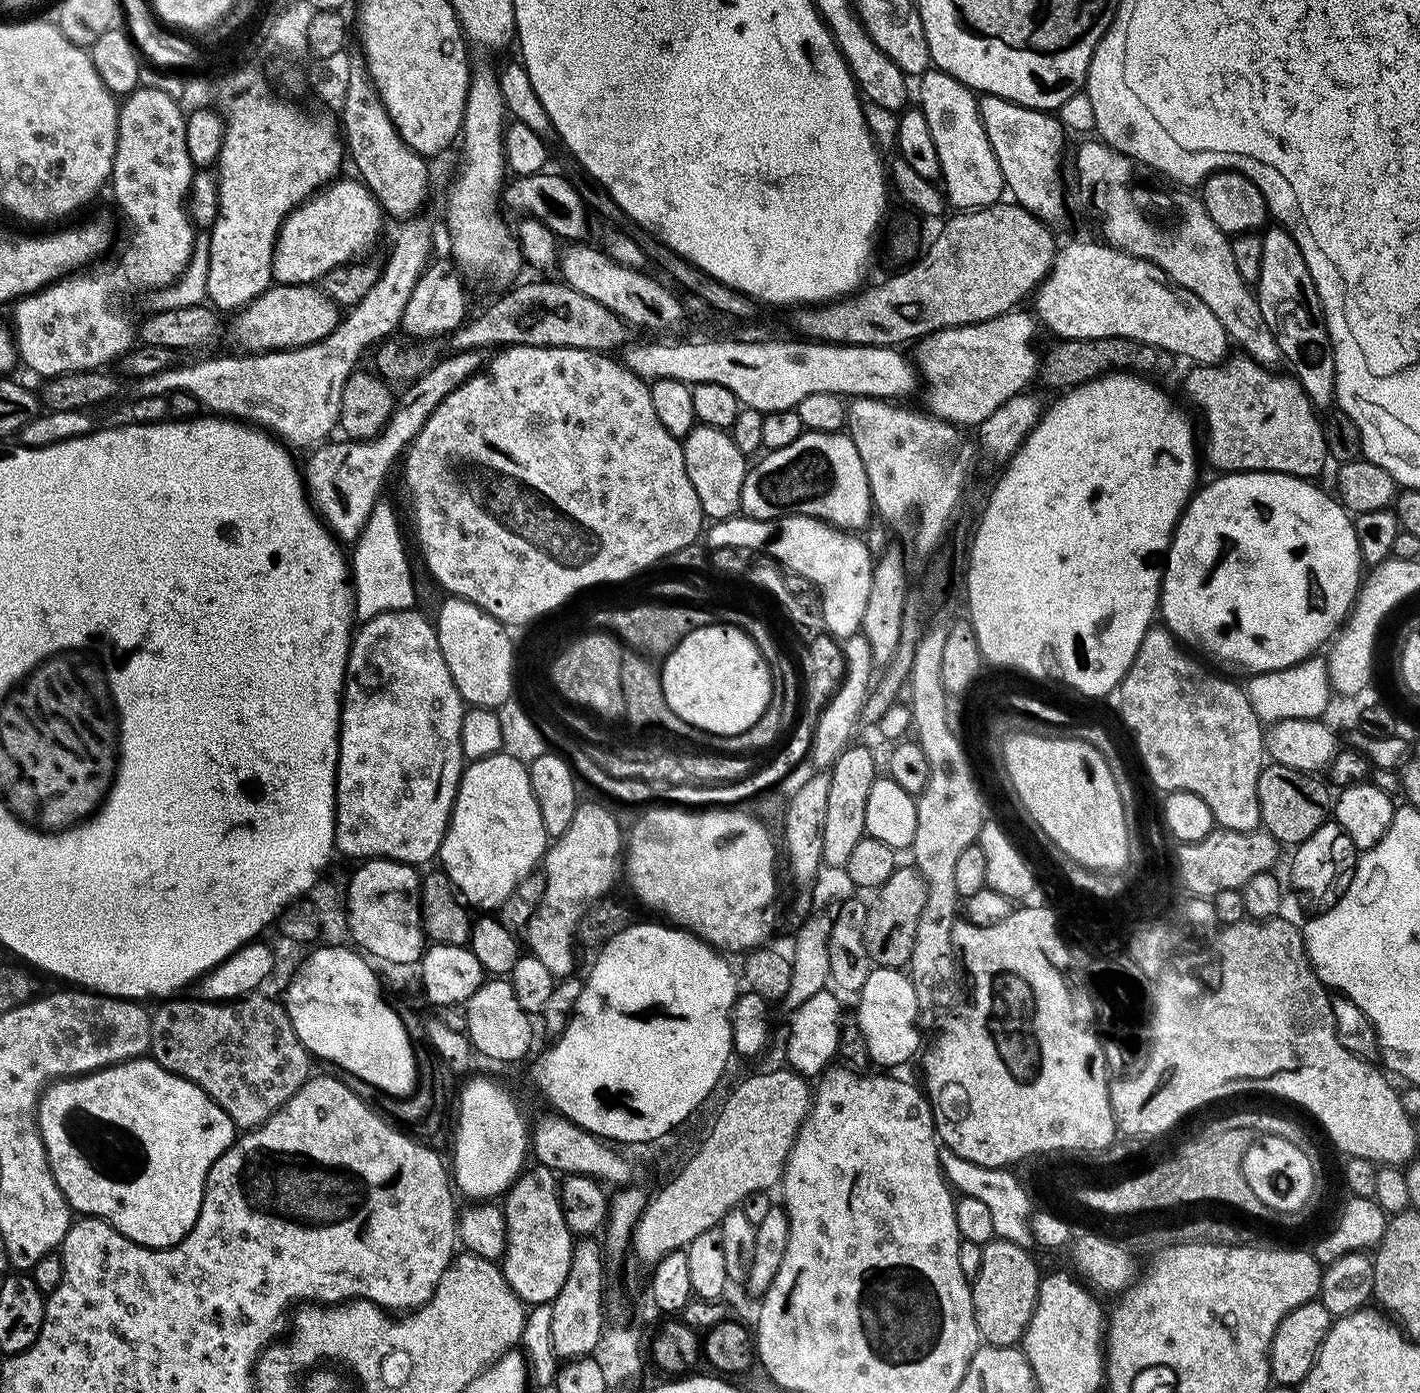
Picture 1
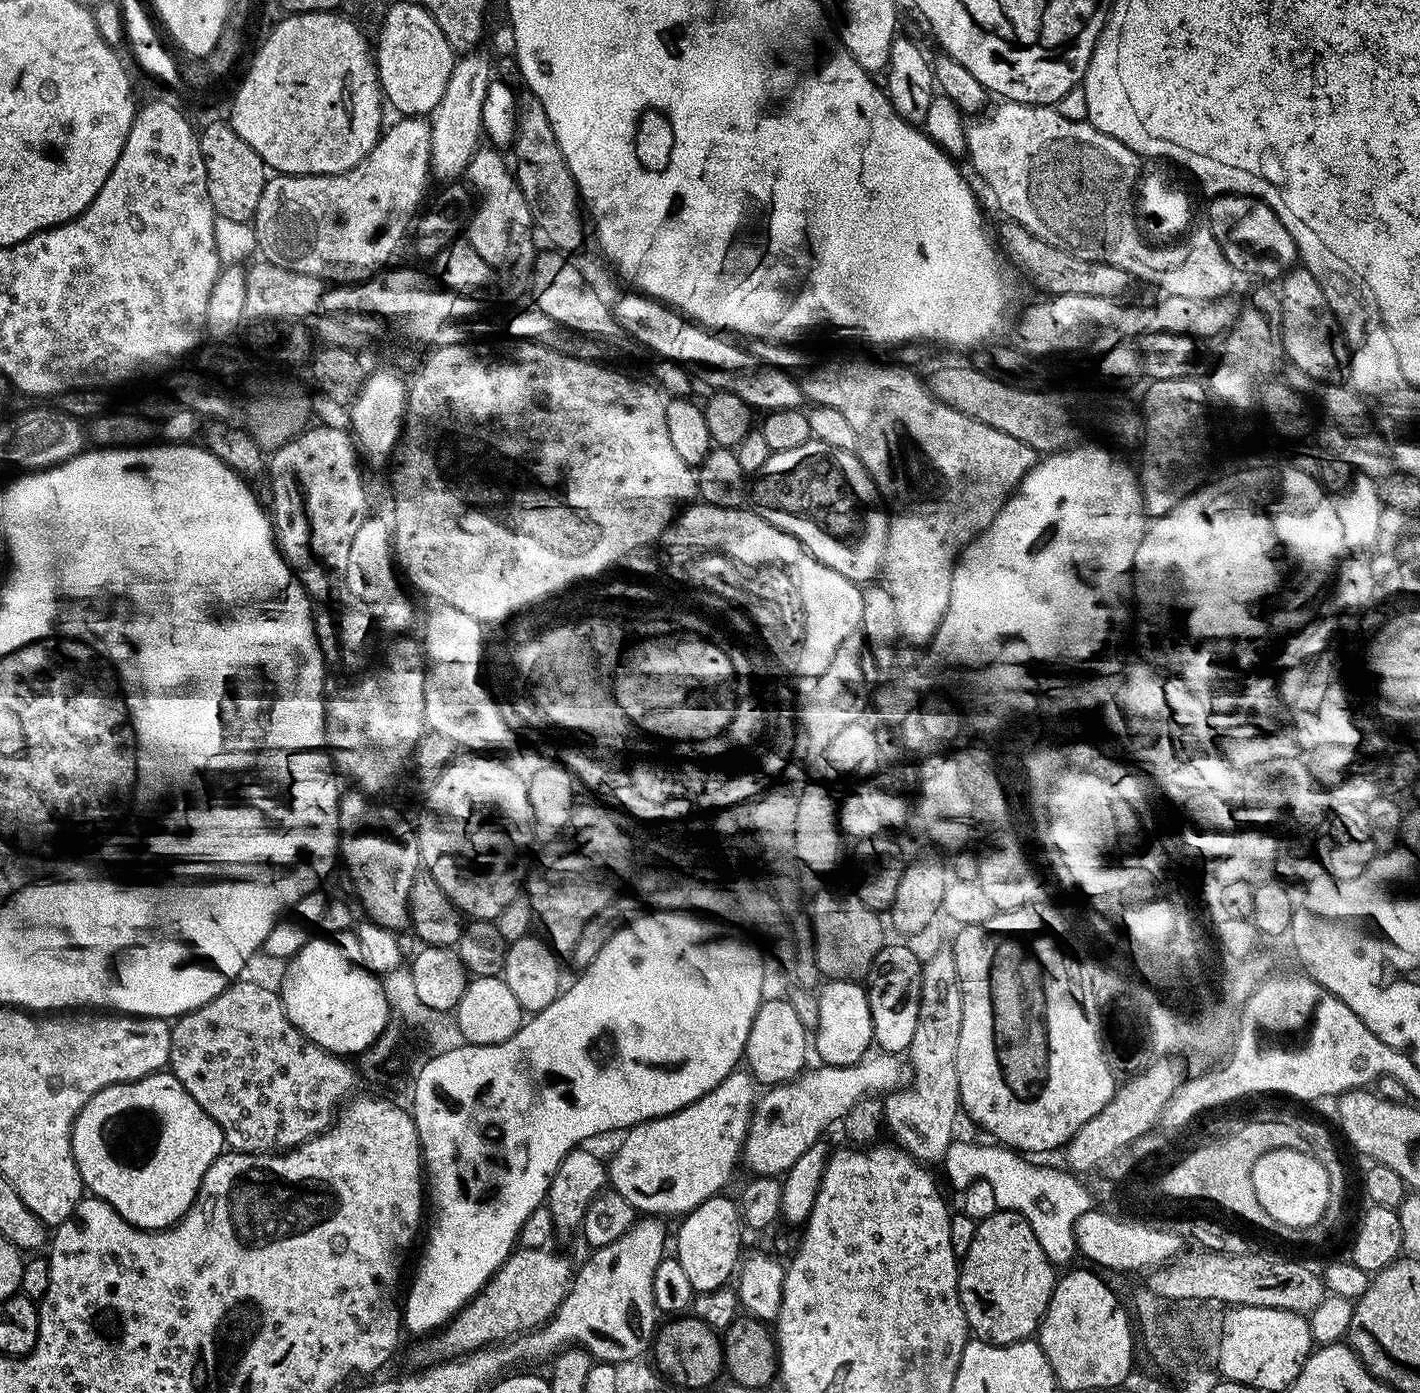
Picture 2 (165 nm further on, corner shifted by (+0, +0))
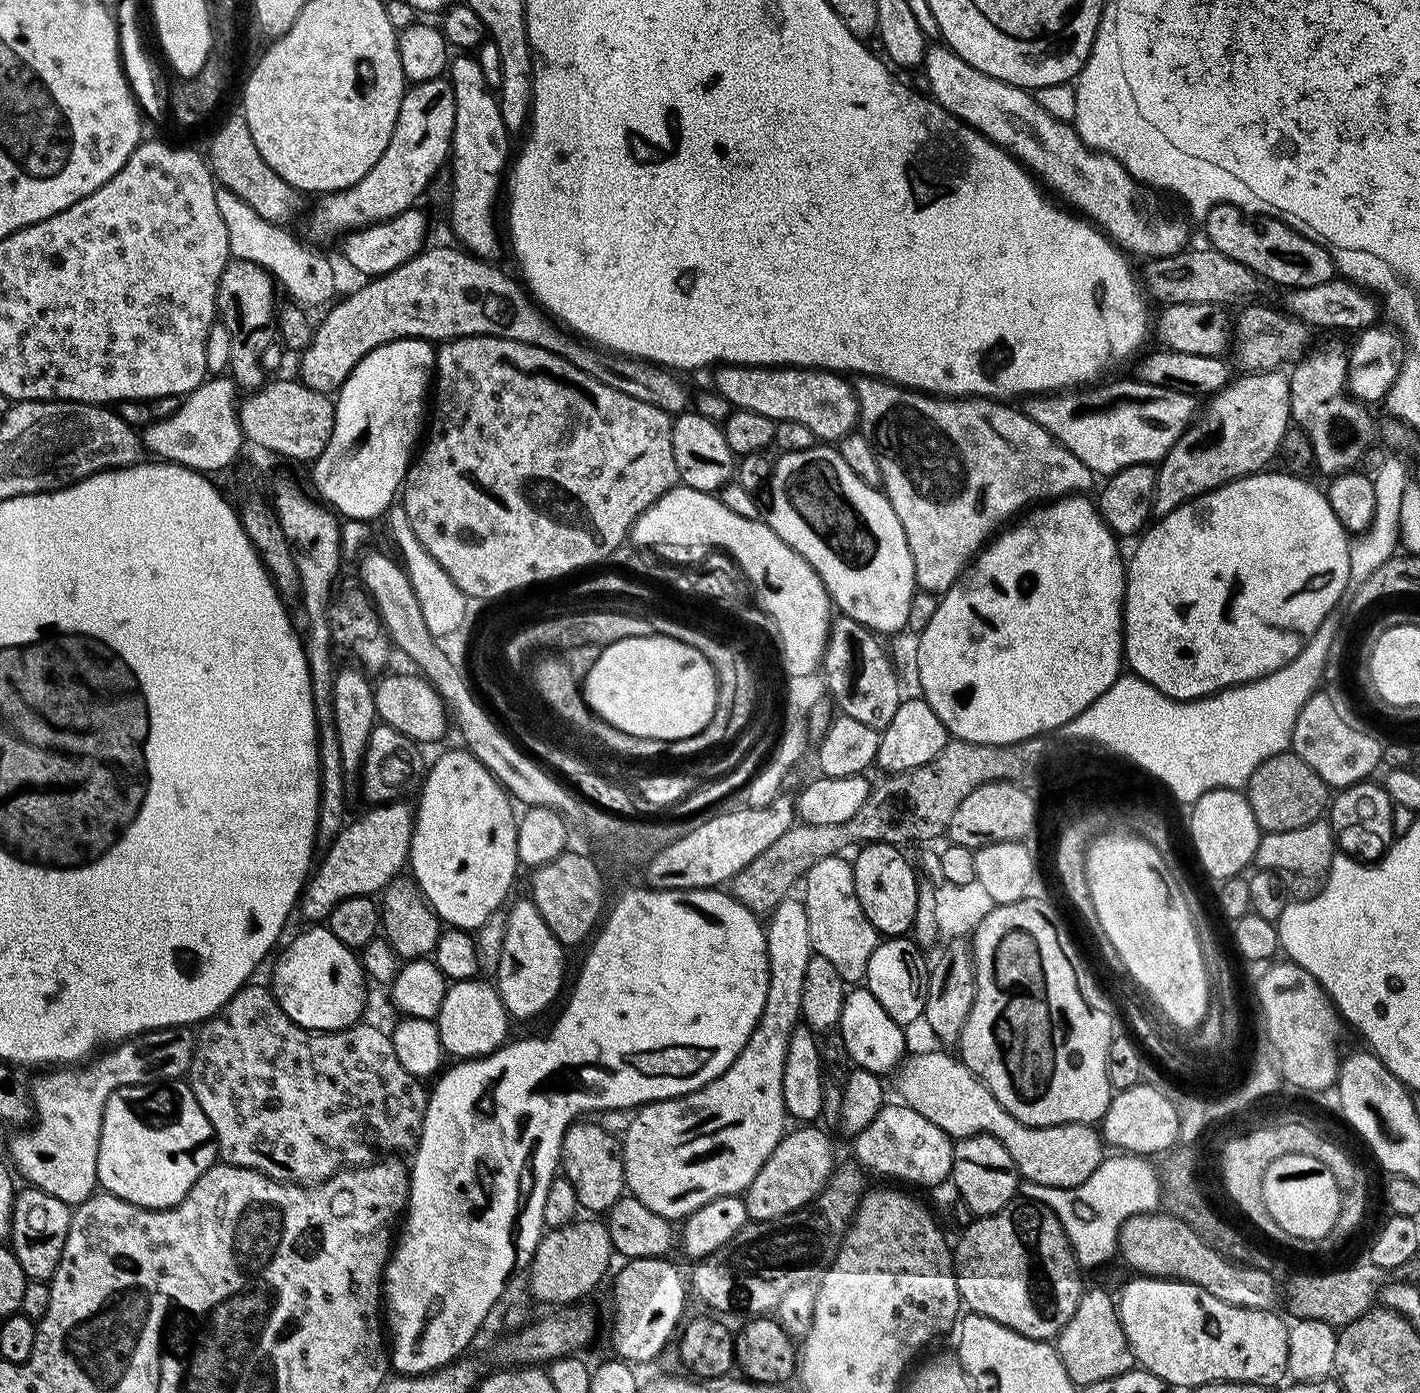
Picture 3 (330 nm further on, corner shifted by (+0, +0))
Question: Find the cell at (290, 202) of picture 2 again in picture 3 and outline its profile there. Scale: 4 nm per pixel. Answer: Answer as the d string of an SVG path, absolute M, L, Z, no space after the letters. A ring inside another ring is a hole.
M447 79L427 80L421 84L412 84L405 91L402 98L402 106L398 110L398 122L394 126L394 134L390 138L390 146L374 162L370 174L362 178L354 186L350 186L344 192L330 192L319 197L320 200L312 208L312 217L308 224L316 231L316 236L320 240L332 240L343 237L345 234L357 229L366 228L369 224L381 224L383 220L394 218L402 214L406 209L413 207L417 203L416 199L428 188L428 183L440 172L440 167L449 163L452 155L452 135L454 134L454 90ZM356 196L356 200L364 208L372 208L365 216L352 216L349 220L344 220L348 216L348 203Z

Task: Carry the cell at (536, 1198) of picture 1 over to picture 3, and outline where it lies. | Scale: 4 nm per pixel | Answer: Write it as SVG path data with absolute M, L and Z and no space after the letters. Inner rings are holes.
M584 1123L571 1124L566 1130L560 1147L560 1168L563 1176L574 1186L581 1209L588 1214L604 1214L626 1192L621 1141L617 1137L615 1140L600 1124Z

